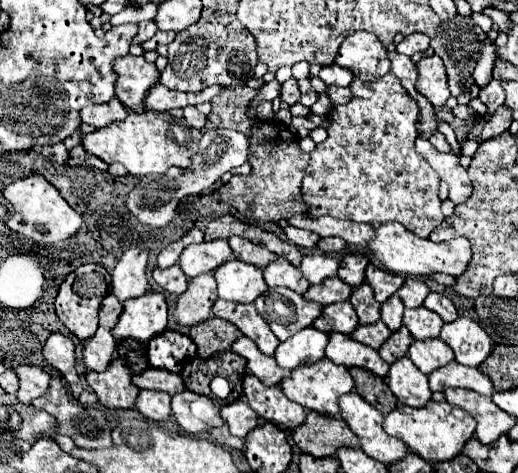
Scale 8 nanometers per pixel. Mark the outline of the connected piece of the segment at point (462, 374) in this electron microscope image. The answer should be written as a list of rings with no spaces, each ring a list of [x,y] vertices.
[[[449,362],[447,366],[433,370],[429,374],[429,386],[431,390],[445,390],[449,386],[467,388],[485,396],[491,396],[495,392],[491,380],[485,374],[481,374],[477,368],[469,368],[457,362]]]

